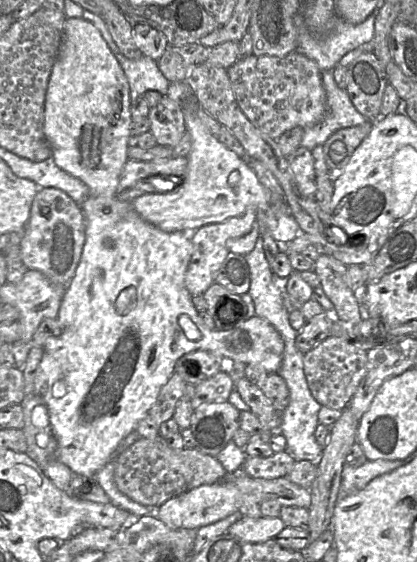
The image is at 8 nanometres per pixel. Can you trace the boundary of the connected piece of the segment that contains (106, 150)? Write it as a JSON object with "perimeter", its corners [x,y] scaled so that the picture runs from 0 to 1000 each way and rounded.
{"perimeter":[[[197,30],[161,32],[153,43],[151,68],[139,100],[118,139],[106,187],[106,237],[122,262],[122,279],[134,294],[168,311],[192,319],[213,335],[213,345],[192,363],[204,386],[204,434],[187,475],[163,504],[137,569],[144,594],[110,605],[101,641],[89,657],[79,701],[96,705],[115,730],[118,754],[137,783],[134,815],[173,840],[209,851],[228,843],[271,813],[285,788],[314,769],[326,767],[336,747],[357,738],[386,690],[420,662],[422,642],[439,632],[487,623],[532,635],[540,646],[580,644],[590,649],[619,649],[645,662],[664,662],[674,653],[681,607],[669,591],[640,569],[607,562],[547,587],[506,587],[484,571],[460,537],[460,525],[444,509],[444,491],[460,456],[460,429],[453,413],[393,413],[372,400],[348,393],[321,372],[317,358],[293,358],[281,351],[281,333],[297,294],[307,283],[309,244],[314,240],[314,176],[302,133],[273,94],[261,85],[237,52]]]}

